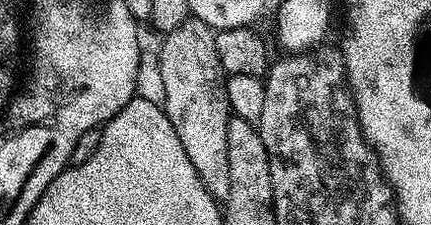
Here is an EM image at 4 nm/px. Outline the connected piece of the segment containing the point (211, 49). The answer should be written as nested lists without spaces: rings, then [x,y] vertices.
[[[194,17],[186,19],[177,29],[166,32],[162,36],[163,44],[157,47],[162,80],[165,81],[165,99],[162,108],[166,111],[173,129],[177,129],[177,137],[181,137],[181,145],[185,148],[185,157],[193,161],[193,169],[197,169],[197,177],[201,177],[201,185],[217,201],[226,201],[229,197],[229,121],[232,119],[231,106],[227,100],[227,81],[221,61],[217,57],[215,31],[209,25]]]

